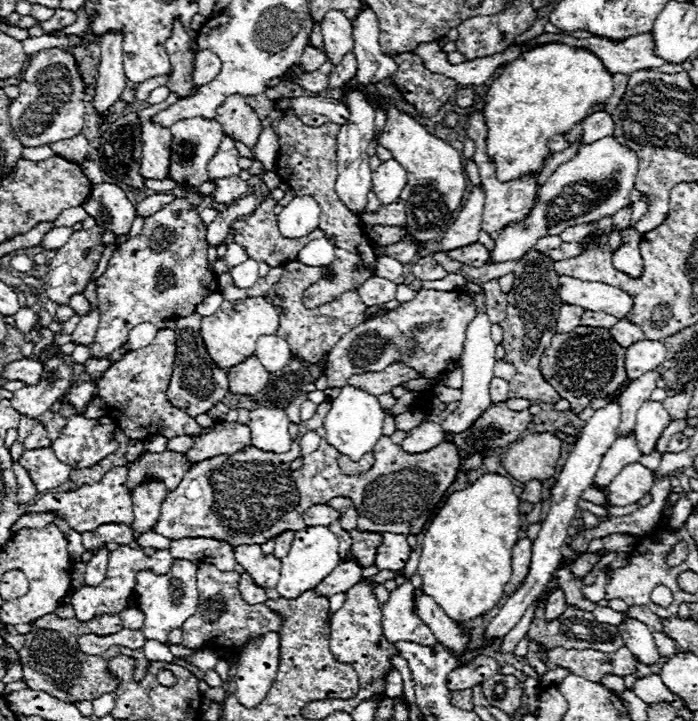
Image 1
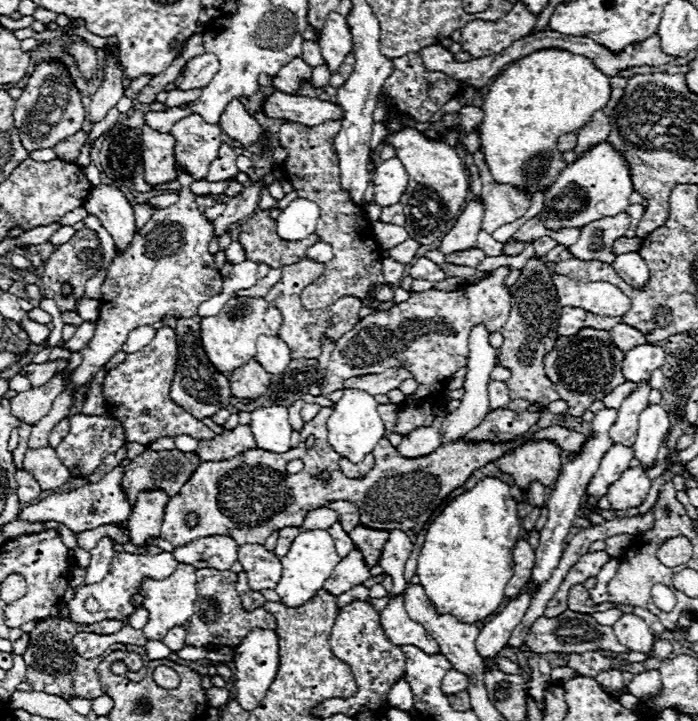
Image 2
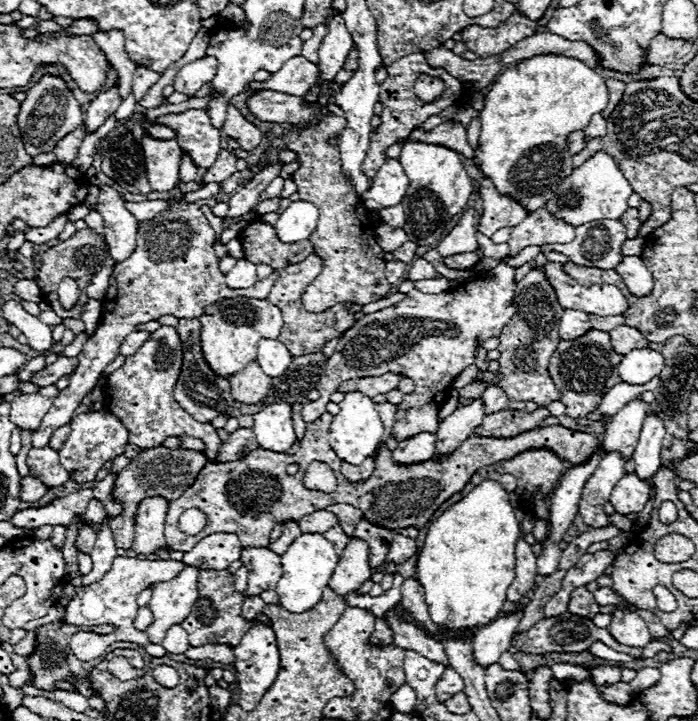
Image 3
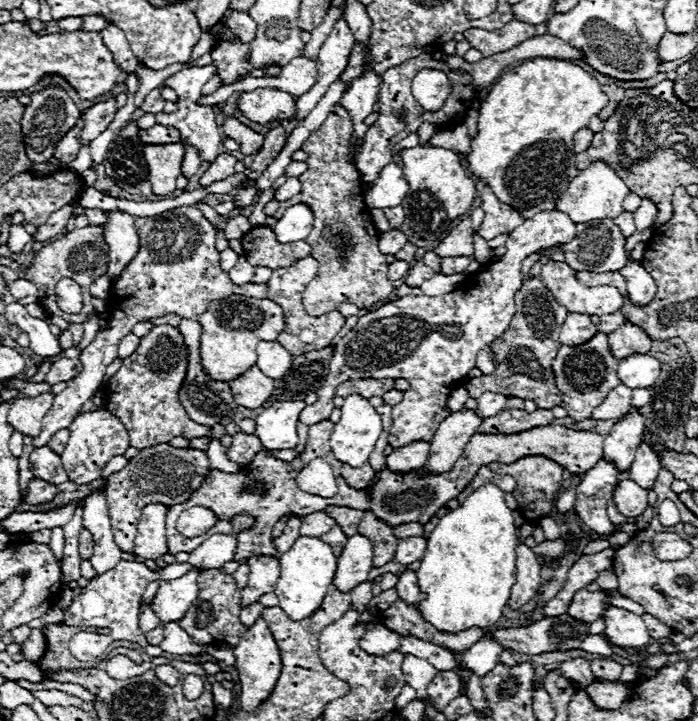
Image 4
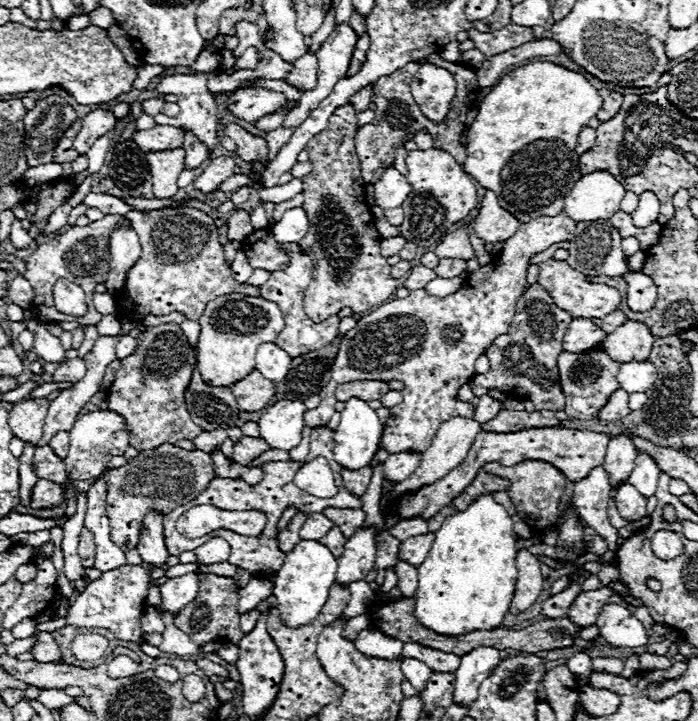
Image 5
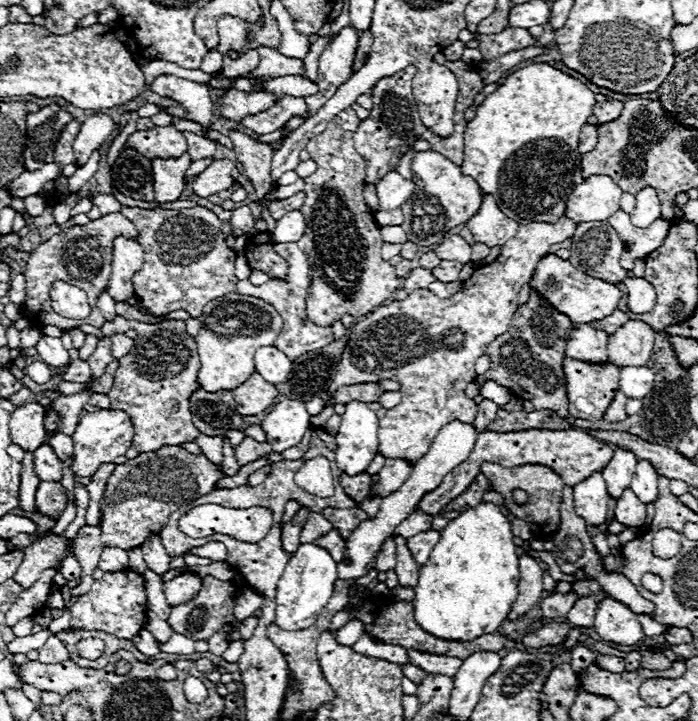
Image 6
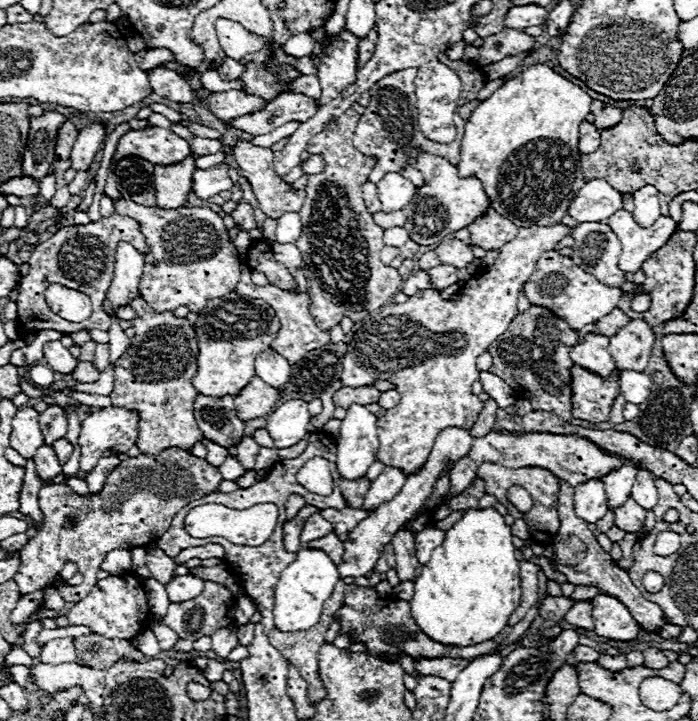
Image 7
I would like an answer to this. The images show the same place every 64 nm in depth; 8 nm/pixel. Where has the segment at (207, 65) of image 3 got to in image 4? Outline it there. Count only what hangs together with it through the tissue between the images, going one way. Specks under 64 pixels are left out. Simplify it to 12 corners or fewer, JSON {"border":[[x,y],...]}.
{"border":[[216,66],[188,68],[164,80],[178,94],[178,112],[156,123],[176,126],[184,142],[216,160],[222,134],[214,106],[200,106]]}

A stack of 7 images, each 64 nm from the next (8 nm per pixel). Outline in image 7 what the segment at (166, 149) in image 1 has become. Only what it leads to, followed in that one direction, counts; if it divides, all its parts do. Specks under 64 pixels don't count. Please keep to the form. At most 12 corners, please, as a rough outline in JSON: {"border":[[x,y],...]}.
{"border":[[194,158],[156,166],[158,208],[186,206]]}

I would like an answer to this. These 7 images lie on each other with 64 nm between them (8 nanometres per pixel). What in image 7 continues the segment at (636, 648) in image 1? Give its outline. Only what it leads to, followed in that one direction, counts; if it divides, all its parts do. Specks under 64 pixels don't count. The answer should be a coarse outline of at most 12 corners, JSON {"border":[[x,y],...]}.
{"border":[[610,594],[592,600],[594,632],[634,640],[640,632],[628,608]]}

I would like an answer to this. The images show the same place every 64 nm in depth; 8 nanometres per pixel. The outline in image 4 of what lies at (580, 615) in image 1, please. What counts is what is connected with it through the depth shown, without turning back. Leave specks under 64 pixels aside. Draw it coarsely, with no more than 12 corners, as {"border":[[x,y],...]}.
{"border":[[562,614],[494,630],[504,648],[542,654],[580,648],[588,624]]}

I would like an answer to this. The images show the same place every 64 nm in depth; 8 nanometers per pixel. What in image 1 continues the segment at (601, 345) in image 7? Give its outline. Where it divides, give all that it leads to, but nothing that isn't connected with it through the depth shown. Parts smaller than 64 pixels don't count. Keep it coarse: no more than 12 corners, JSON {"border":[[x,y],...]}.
{"border":[[562,304],[556,332],[572,332],[582,322],[584,308]]}

